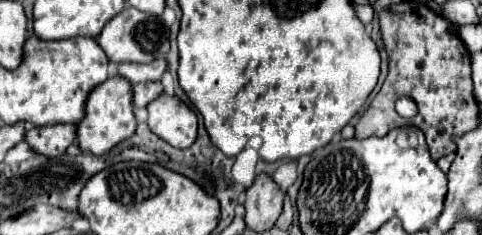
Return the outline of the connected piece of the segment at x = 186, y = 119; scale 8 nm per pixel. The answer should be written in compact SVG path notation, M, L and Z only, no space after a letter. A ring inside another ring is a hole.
M159 96L149 106L149 128L171 146L189 148L197 140L197 116L177 96Z

